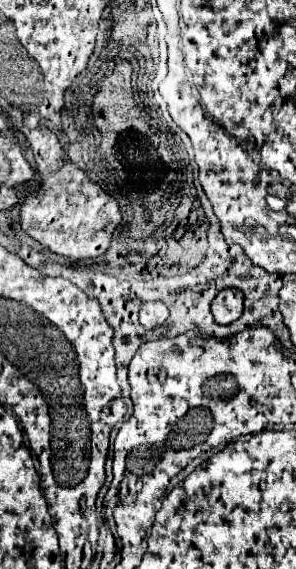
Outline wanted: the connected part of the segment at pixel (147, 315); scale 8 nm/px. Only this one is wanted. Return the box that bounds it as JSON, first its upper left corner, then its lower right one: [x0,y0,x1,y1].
[139,303,169,329]

